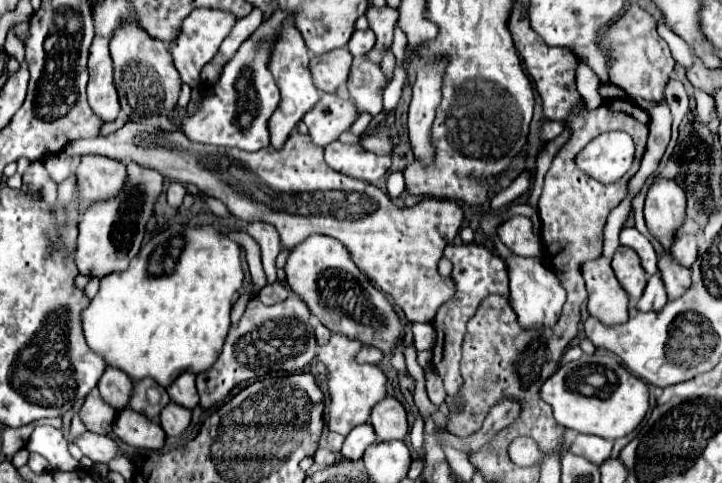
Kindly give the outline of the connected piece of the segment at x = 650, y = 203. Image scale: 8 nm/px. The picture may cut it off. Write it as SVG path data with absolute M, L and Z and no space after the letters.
M656 179L646 195L644 219L646 227L656 237L664 249L674 241L678 227L684 223L686 195L672 179Z

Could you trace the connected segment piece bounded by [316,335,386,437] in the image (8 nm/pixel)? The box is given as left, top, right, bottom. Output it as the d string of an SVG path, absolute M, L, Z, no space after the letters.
M332 335L330 341L322 347L318 347L316 359L322 361L330 371L330 421L328 429L336 431L340 435L348 435L356 425L362 425L370 417L370 409L386 397L386 377L376 365L358 365L354 361L354 355L360 351L362 343L348 339L344 335Z

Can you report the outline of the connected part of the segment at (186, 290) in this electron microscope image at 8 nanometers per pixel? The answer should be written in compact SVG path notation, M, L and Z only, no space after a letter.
M172 223L166 231L156 233L142 249L140 253L130 261L130 267L122 273L112 273L108 277L104 277L100 281L100 289L96 293L96 297L90 301L88 309L84 309L82 315L82 333L84 339L88 343L88 347L94 353L100 353L106 361L106 365L122 369L134 383L144 379L144 377L152 377L158 385L172 385L172 381L176 381L176 377L180 377L182 373L202 373L204 369L210 369L216 363L216 357L220 355L220 349L224 345L224 339L228 335L228 327L230 327L230 309L232 309L232 299L236 295L236 291L242 287L242 279L244 279L244 271L240 265L240 245L230 241L226 235L222 235L220 231L216 231L210 225L202 225L202 227L192 227L192 225L182 225L182 223Z

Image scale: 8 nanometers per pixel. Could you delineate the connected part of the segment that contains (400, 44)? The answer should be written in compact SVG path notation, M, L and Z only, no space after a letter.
M396 27L396 31L394 31L394 43L392 43L392 51L394 51L394 55L396 55L396 61L398 61L398 65L402 63L402 57L404 57L404 45L406 45L406 35Z

